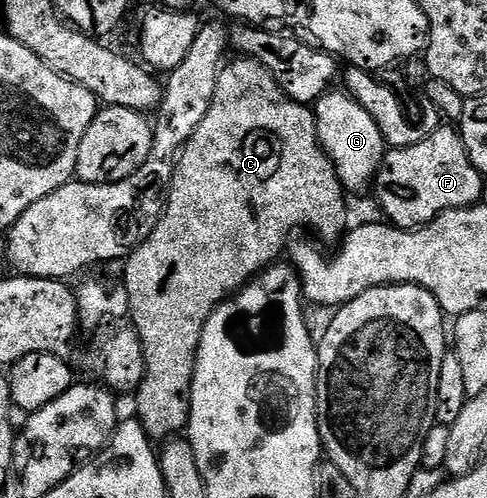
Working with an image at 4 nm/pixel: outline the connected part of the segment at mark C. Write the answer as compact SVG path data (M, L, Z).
M241 55L236 59L238 61L230 60L222 68L215 87L215 99L211 99L211 111L207 111L207 119L203 119L203 123L199 123L199 127L195 127L191 139L185 144L180 157L177 158L177 167L173 170L173 182L169 185L165 211L157 220L155 231L151 231L149 238L143 244L138 245L134 253L129 254L123 265L123 268L125 268L123 284L129 296L131 327L139 335L143 355L145 356L145 374L141 380L141 385L135 390L135 398L137 397L135 417L145 429L145 434L151 439L157 439L157 437L161 437L160 439L172 438L188 426L189 392L193 382L193 372L195 371L203 327L209 316L224 301L229 300L232 294L254 280L261 270L274 264L280 258L277 257L280 253L282 256L283 250L294 231L301 231L299 229L303 228L304 225L310 225L323 240L337 243L345 237L351 225L351 222L349 223L349 205L345 202L347 190L341 184L331 159L325 154L325 148L319 143L317 117L313 114L312 108L301 105L289 98L281 90L281 85L273 78L271 71L267 71L267 67L263 67L263 63L259 63L254 57Z

